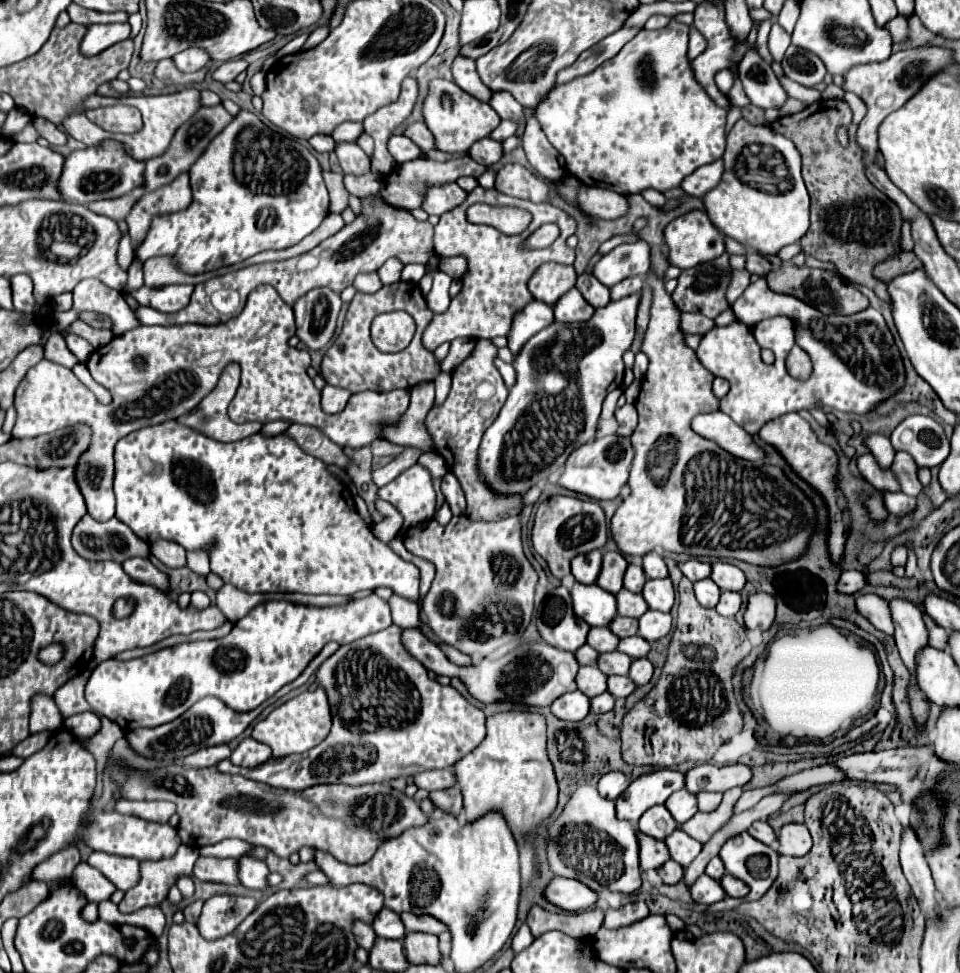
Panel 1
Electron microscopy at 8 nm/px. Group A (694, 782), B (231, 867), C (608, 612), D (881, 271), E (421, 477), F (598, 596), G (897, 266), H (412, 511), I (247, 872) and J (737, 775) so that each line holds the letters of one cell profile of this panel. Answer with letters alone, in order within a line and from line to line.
A J
B
C F
D G
E H
I

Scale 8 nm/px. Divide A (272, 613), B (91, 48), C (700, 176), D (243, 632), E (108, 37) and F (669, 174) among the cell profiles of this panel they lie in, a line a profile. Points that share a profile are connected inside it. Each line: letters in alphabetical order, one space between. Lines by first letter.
A D
B E
C
F

